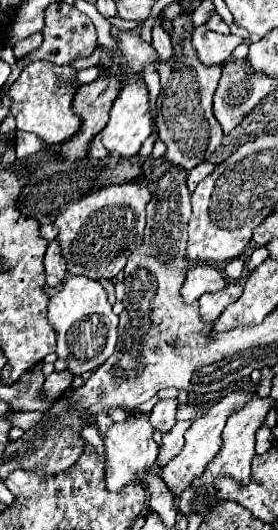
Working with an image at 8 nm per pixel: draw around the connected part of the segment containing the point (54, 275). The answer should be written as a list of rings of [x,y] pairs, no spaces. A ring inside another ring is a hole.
[[[55,241],[49,243],[45,253],[45,275],[47,275],[47,287],[57,287],[67,275],[65,261],[61,259],[59,245]]]

